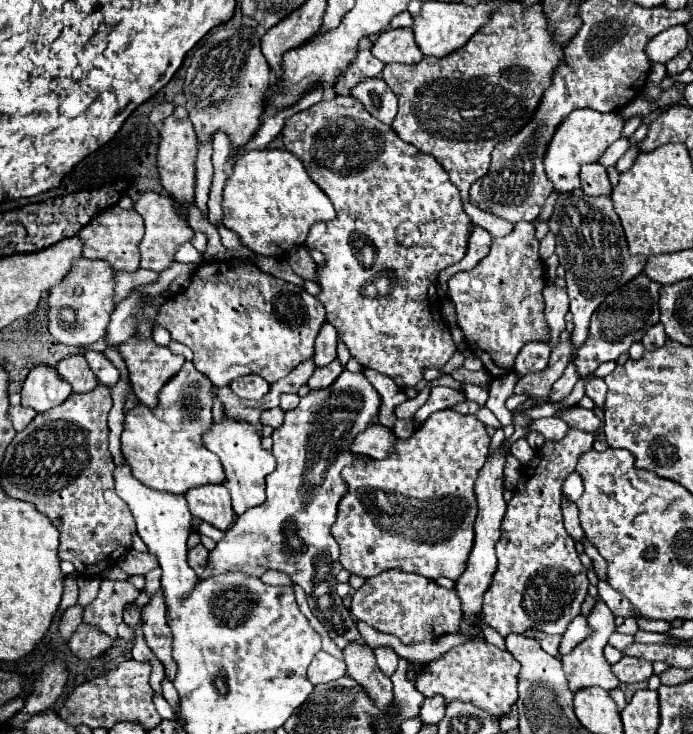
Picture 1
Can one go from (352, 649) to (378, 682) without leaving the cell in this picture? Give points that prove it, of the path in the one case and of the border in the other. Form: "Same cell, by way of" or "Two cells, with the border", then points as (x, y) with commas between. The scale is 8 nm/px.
Same cell, by way of (368, 683)

